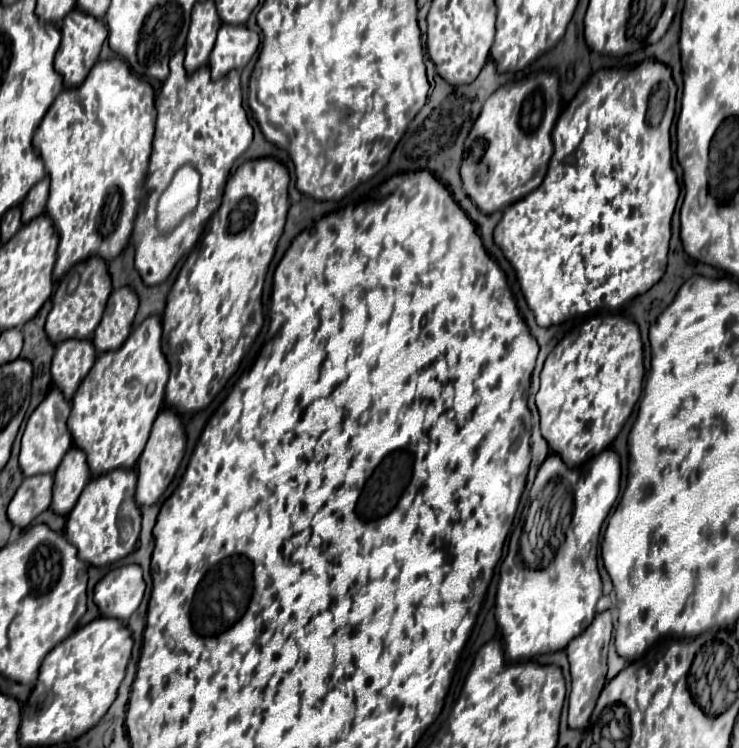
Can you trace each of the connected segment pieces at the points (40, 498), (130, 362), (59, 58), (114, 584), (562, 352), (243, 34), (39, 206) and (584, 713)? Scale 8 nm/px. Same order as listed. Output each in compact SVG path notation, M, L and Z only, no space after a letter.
M52 474L24 478L8 506L8 520L14 526L26 528L40 512L48 510L52 502L52 480Z
M158 316L146 318L128 340L116 352L104 352L98 356L90 374L82 380L80 388L72 398L72 412L68 418L68 430L72 434L74 446L86 452L92 476L108 474L110 470L132 470L146 446L154 418L158 416L164 400L164 388L168 382L168 362L162 354L162 322Z
M76 8L62 20L60 32L62 32L62 42L60 42L60 48L56 52L54 68L64 78L66 88L76 88L76 86L80 86L84 82L86 74L96 64L100 48L102 48L102 44L104 44L104 40L108 36L108 30L102 24L102 20L98 20L98 18L94 18L94 16L90 16L90 14Z
M138 564L110 570L94 588L94 602L102 616L128 620L144 596L142 568Z
M604 314L586 320L576 332L566 336L546 358L540 374L540 390L536 394L536 406L540 412L540 428L550 450L558 454L566 466L580 466L594 458L602 450L610 448L624 422L630 418L644 380L642 364L642 340L638 324L626 314Z
M222 24L218 30L218 38L214 50L210 54L210 70L212 78L218 80L226 76L230 70L242 70L260 46L260 36L246 26Z
M48 176L42 178L26 196L24 206L22 206L22 222L30 222L34 218L38 218L38 214L44 214L46 208L46 198L48 198Z
M606 610L606 612L596 614L594 622L580 636L576 636L566 648L568 662L572 668L572 688L568 696L568 726L570 728L584 730L588 726L598 694L602 692L602 686L606 682L606 654L608 654L610 640L612 640L612 612Z

